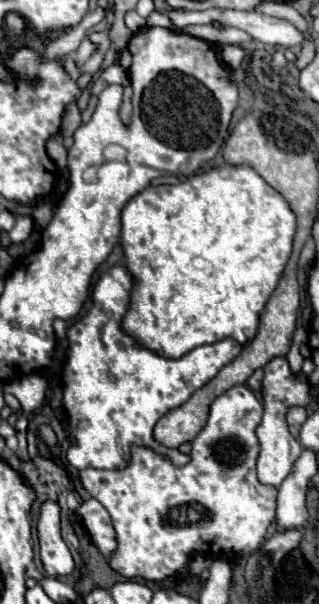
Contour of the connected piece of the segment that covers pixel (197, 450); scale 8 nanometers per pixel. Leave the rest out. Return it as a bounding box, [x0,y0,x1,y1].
[80,385,276,581]

